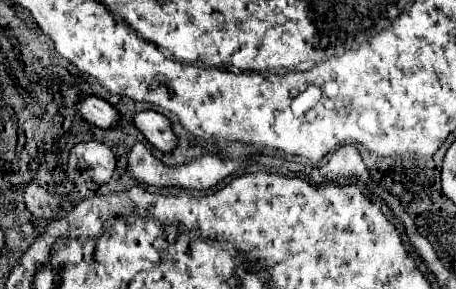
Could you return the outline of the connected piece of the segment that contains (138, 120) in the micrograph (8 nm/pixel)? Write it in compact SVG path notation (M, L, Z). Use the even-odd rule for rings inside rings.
M140 111L140 113L134 113L132 117L132 123L136 125L136 129L160 151L172 151L176 147L176 137L172 133L172 127L170 127L170 121L156 113L156 111Z

